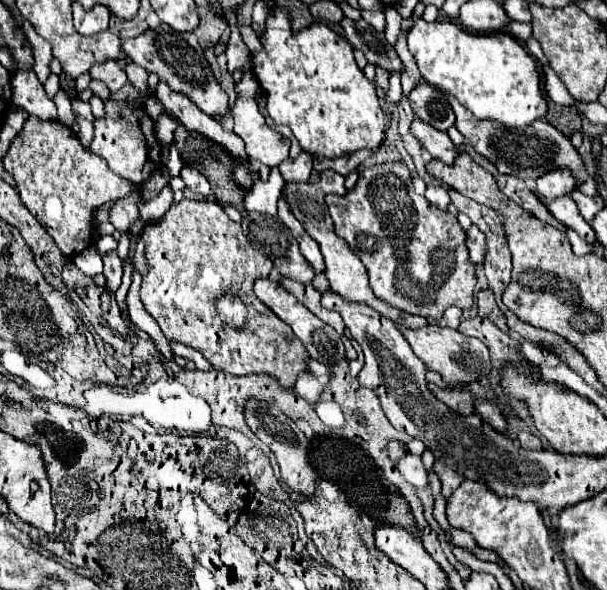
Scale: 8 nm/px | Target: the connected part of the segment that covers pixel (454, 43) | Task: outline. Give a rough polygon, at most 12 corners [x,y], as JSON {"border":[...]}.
{"border":[[420,18],[408,48],[428,84],[478,118],[546,114],[536,60],[506,32]]}

